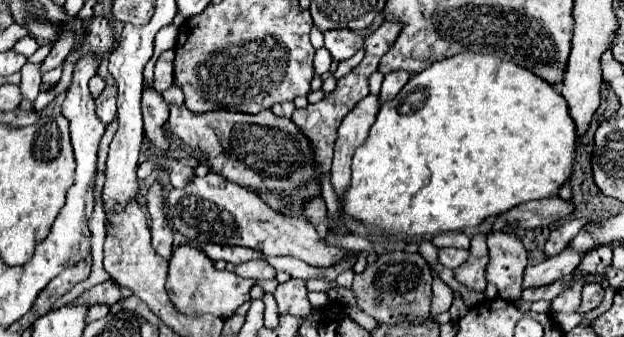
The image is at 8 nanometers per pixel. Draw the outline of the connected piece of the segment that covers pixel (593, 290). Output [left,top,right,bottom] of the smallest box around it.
[580,284,604,314]

